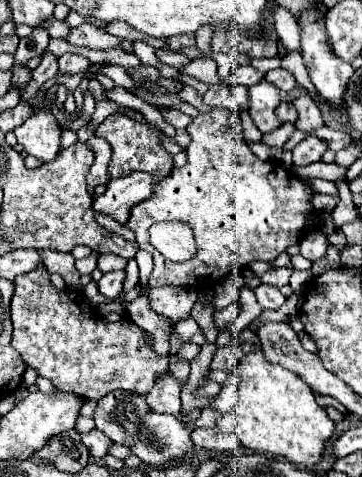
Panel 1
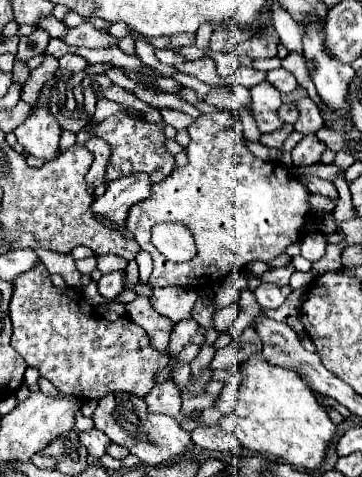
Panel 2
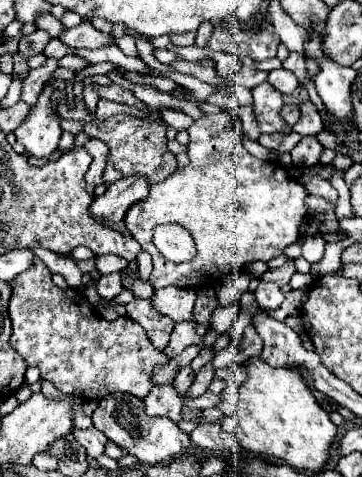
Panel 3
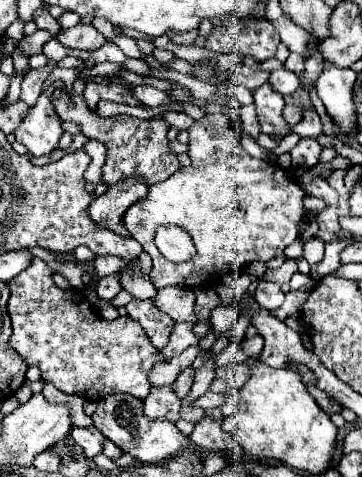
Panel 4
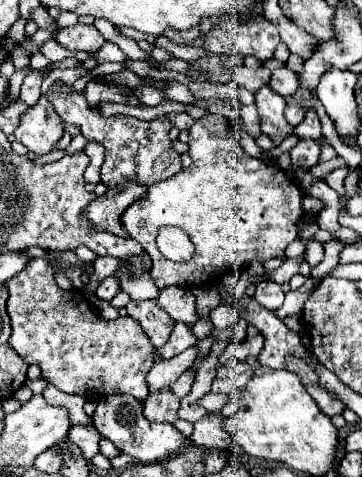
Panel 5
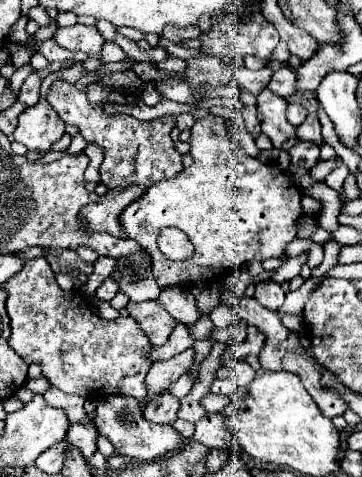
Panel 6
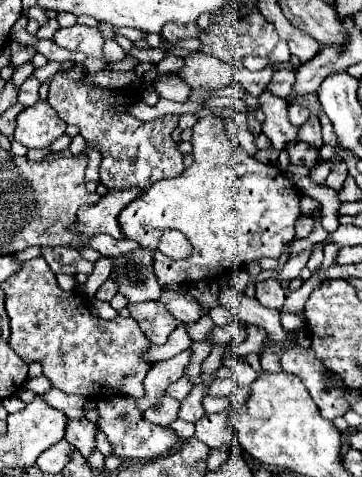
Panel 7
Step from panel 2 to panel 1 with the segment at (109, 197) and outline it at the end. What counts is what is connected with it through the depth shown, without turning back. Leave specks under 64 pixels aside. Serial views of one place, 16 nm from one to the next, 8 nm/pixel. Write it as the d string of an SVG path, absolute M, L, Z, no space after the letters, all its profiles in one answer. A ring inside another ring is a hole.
M132 172L130 176L108 182L108 188L102 196L94 198L94 212L102 212L114 218L118 224L124 224L130 216L130 208L152 196L156 182L148 172Z

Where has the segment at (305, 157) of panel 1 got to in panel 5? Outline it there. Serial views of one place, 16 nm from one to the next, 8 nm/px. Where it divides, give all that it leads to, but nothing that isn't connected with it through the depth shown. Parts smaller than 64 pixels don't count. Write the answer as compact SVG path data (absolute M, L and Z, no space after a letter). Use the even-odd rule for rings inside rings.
M300 140L300 142L290 150L290 156L292 156L292 164L294 164L294 166L300 166L300 168L310 170L312 166L318 164L320 144L314 142L314 140Z

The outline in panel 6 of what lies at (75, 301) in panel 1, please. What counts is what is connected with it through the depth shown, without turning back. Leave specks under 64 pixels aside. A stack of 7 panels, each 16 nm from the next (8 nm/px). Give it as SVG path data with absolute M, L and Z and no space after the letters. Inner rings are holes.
M32 258L24 264L24 268L8 278L2 288L6 290L6 312L10 316L10 346L26 364L40 364L42 376L50 380L52 386L66 394L78 394L92 400L102 400L110 394L128 394L134 398L146 396L144 378L152 366L152 360L146 358L148 348L152 348L150 340L140 332L136 320L118 316L116 320L102 320L94 316L88 308L86 296L80 290L64 292L54 278L50 264L44 258Z

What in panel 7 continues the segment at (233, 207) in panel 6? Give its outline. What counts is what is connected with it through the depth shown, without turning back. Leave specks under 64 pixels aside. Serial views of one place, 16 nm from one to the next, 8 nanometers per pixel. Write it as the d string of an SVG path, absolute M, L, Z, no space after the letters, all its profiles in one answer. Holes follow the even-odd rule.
M220 116L200 118L192 130L194 164L176 178L152 184L152 188L144 190L118 214L118 224L124 236L144 248L154 250L154 270L160 286L166 286L170 282L178 282L184 286L198 280L216 280L224 275L224 270L234 268L238 264L248 264L260 258L278 258L280 248L286 242L294 240L294 222L300 216L300 194L294 190L292 182L282 174L276 164L256 162L238 144L234 144ZM166 228L180 230L190 240L190 258L172 260L158 250L158 240Z

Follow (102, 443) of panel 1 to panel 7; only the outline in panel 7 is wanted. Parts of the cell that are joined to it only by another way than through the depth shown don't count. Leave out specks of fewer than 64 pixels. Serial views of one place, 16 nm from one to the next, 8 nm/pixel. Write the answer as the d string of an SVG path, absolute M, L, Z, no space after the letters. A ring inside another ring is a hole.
M68 418L68 428L64 434L64 440L70 442L72 446L76 446L82 456L88 456L94 450L94 442L96 442L94 436L96 436L96 424L92 424L86 418L82 418L82 420Z

